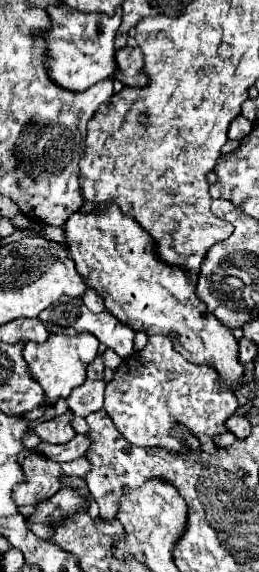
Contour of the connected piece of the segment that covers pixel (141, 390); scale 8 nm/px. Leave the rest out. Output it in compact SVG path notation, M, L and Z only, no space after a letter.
M149 336L149 344L141 350L131 354L129 360L123 360L121 366L115 370L113 380L105 388L105 410L111 416L117 430L135 446L159 446L167 450L181 450L185 452L185 442L171 436L175 426L185 426L193 436L221 436L227 432L225 420L239 408L237 396L231 388L223 386L219 374L211 366L197 366L187 362L175 348L171 338L167 336Z

